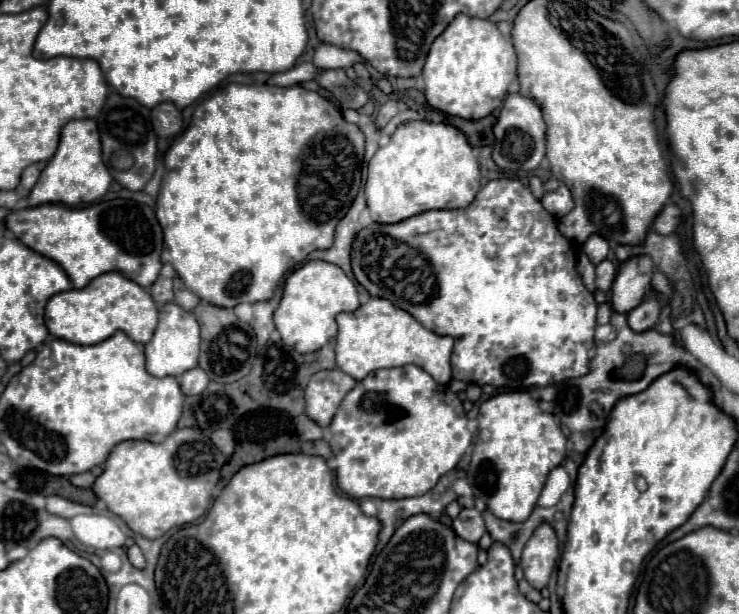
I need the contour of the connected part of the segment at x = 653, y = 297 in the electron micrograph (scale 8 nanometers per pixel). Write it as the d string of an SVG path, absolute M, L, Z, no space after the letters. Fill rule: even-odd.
M652 290L644 296L642 304L634 308L634 312L628 312L628 324L634 332L644 332L656 324L658 316L660 316L660 302L658 294Z

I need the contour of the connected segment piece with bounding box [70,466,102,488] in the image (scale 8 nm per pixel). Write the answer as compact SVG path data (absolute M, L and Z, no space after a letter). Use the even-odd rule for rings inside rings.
M98 466L98 468L92 468L92 470L88 470L88 472L82 472L82 474L74 474L74 476L70 476L70 482L74 484L74 486L82 486L82 488L88 488L88 486L92 486L92 482L96 480L96 476L102 472L102 468Z

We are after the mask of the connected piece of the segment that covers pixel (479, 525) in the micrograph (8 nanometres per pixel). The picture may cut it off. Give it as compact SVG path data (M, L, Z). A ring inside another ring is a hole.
M462 508L452 522L452 528L460 538L468 542L478 542L480 536L486 532L482 514L476 508Z

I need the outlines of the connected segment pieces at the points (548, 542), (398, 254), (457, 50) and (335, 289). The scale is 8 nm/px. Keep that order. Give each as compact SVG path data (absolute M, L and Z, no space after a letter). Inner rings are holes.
M544 522L534 530L520 560L526 580L536 590L542 590L548 584L556 558L558 558L558 538L554 528Z
M516 178L490 180L486 186L480 188L474 202L466 208L428 210L428 212L422 212L418 216L406 218L398 224L378 224L378 222L374 222L374 224L362 228L356 234L356 238L352 242L350 258L352 258L352 272L354 272L356 280L370 292L370 296L386 298L394 306L410 312L424 328L428 328L436 334L448 334L448 336L454 338L454 350L452 350L450 364L452 364L452 376L456 380L476 382L478 386L492 384L496 388L524 390L524 388L530 388L530 386L558 384L558 382L564 382L568 378L584 376L588 372L588 362L590 362L588 350L594 346L594 328L596 328L596 308L598 308L598 304L596 304L594 296L586 290L586 286L582 284L582 278L576 272L576 244L572 240L566 240L566 236L562 236L558 232L556 218L552 214L548 214L542 208L542 204L534 198L530 188L524 186ZM428 264L430 264L430 272L434 276L432 292L424 290L424 280L428 278Z
M458 14L430 46L426 64L422 68L424 96L434 110L440 110L444 114L452 114L452 116L458 116L464 120L480 120L502 104L502 100L508 92L508 86L512 84L512 80L516 76L516 60L518 60L518 56L516 56L512 42L498 32L494 22Z
M312 260L294 270L282 288L282 300L274 312L276 330L282 342L296 352L314 352L336 336L336 314L354 312L360 306L354 282L336 266L324 260Z

